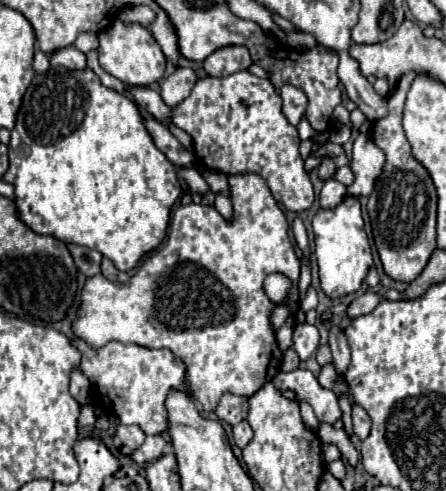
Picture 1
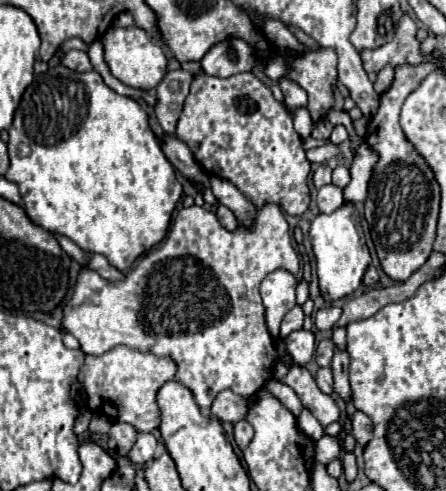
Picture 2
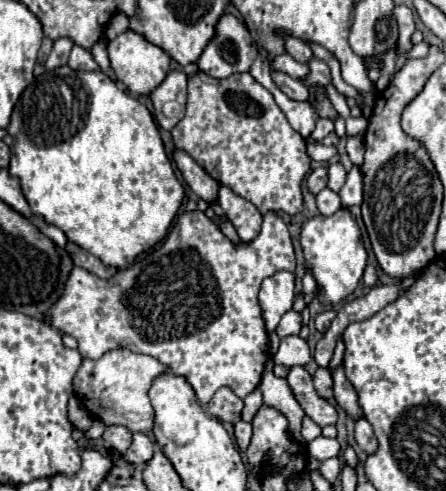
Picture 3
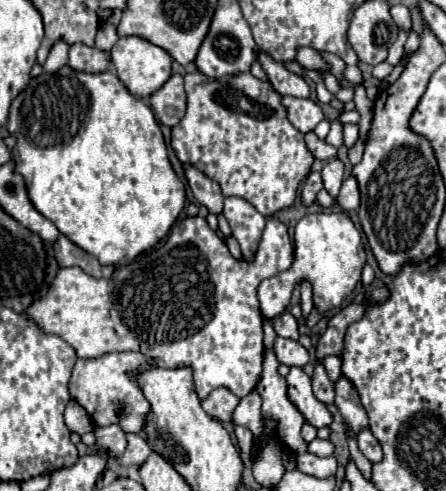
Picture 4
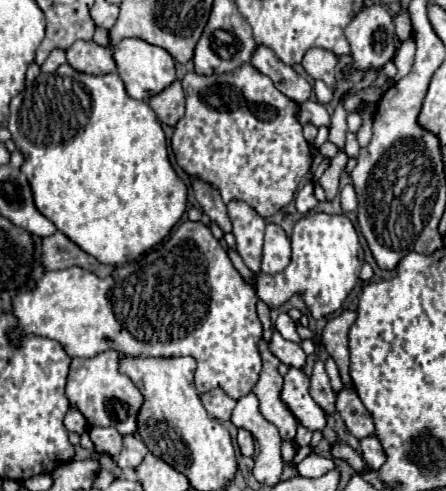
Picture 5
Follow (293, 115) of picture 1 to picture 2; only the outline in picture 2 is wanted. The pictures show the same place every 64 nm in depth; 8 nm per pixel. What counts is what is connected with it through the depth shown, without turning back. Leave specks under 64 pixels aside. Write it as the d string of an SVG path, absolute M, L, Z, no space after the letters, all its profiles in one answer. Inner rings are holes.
M280 78L278 80L282 92L284 92L284 102L288 108L300 108L300 106L306 106L308 100L306 100L306 90L302 86L298 86L296 82L292 82L290 78Z

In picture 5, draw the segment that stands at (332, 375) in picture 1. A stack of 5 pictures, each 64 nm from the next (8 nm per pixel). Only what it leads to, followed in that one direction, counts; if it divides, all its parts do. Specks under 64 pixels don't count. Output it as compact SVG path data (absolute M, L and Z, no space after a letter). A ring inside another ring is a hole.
M320 360L314 364L314 372L310 376L310 396L326 414L336 412L336 394L330 388L330 380L324 370L324 362L320 362Z

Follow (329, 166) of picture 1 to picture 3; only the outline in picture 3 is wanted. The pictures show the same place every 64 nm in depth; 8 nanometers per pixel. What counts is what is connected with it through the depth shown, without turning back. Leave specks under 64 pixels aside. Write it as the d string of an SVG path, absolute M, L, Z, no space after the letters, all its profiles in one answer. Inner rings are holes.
M320 166L320 168L312 170L312 174L308 176L308 190L312 194L318 194L324 188L326 188L326 168Z

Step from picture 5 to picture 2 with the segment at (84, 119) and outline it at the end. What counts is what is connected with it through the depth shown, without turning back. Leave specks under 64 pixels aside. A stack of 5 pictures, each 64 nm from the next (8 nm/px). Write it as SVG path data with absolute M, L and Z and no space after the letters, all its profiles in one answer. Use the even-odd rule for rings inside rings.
M58 64L38 74L26 88L8 132L10 168L6 178L18 184L24 210L38 226L68 236L84 250L106 256L120 272L128 272L140 254L166 236L172 212L182 198L182 184L176 180L174 166L164 156L142 106L106 86L96 70L74 72ZM22 144L30 148L28 156L18 154Z

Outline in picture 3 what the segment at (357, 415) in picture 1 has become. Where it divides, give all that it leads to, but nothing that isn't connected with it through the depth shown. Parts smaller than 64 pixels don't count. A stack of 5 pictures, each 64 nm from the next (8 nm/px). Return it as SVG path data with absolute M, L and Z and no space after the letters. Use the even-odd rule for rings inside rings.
M366 418L356 420L356 442L358 442L358 446L360 446L368 456L378 450L376 438L374 438L374 434L372 434L372 426L370 426L370 422L368 422Z

